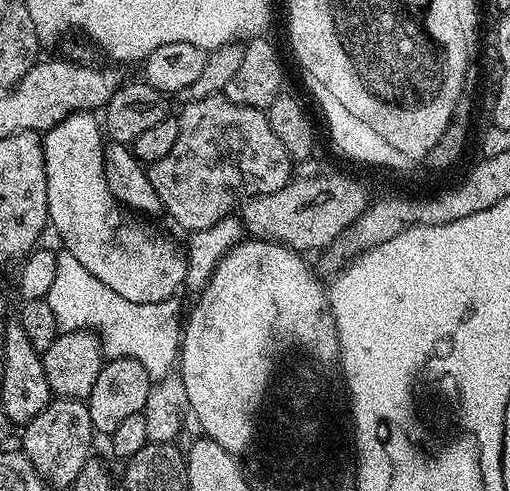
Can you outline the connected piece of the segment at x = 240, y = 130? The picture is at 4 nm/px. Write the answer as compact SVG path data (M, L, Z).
M221 93L187 101L182 107L184 108L176 118L180 131L175 145L164 158L149 165L146 171L161 200L162 212L170 215L180 227L187 228L187 233L204 230L229 217L241 202L275 193L290 182L294 162L281 145L280 138L276 137L269 115L263 109L240 106Z

